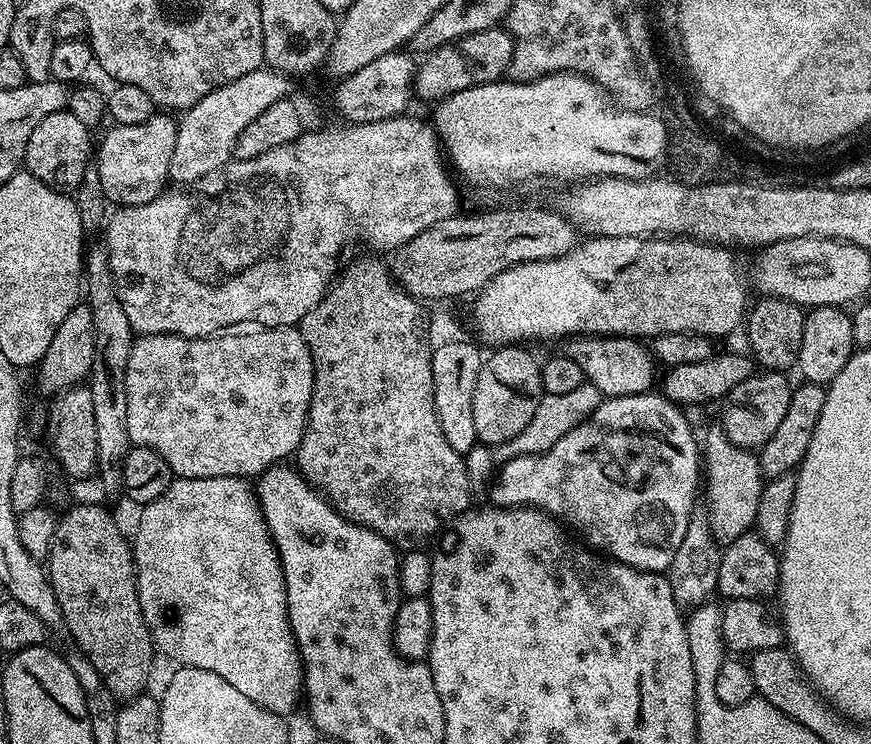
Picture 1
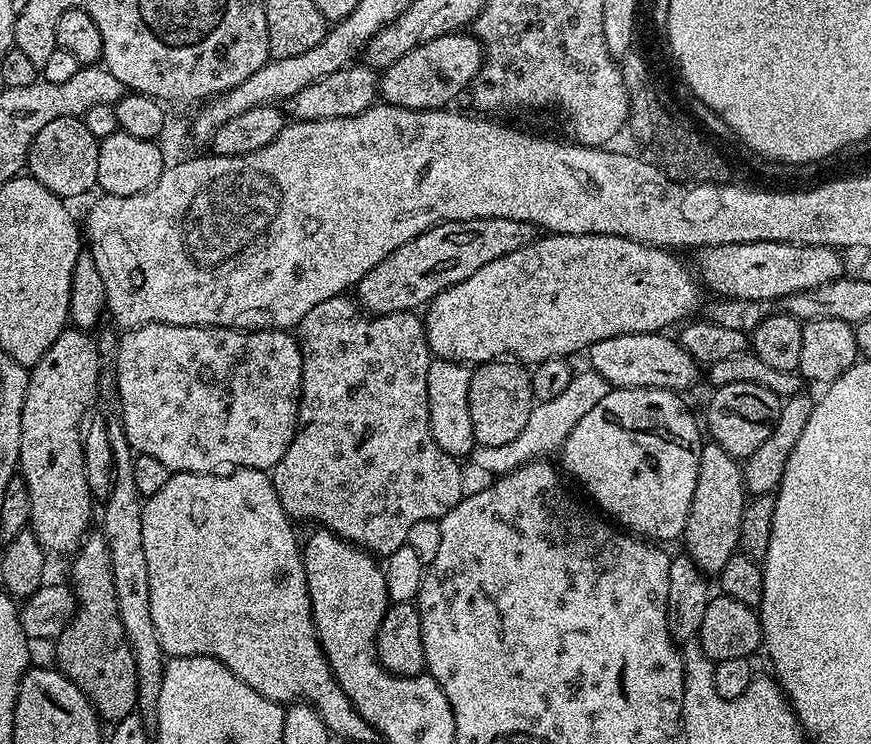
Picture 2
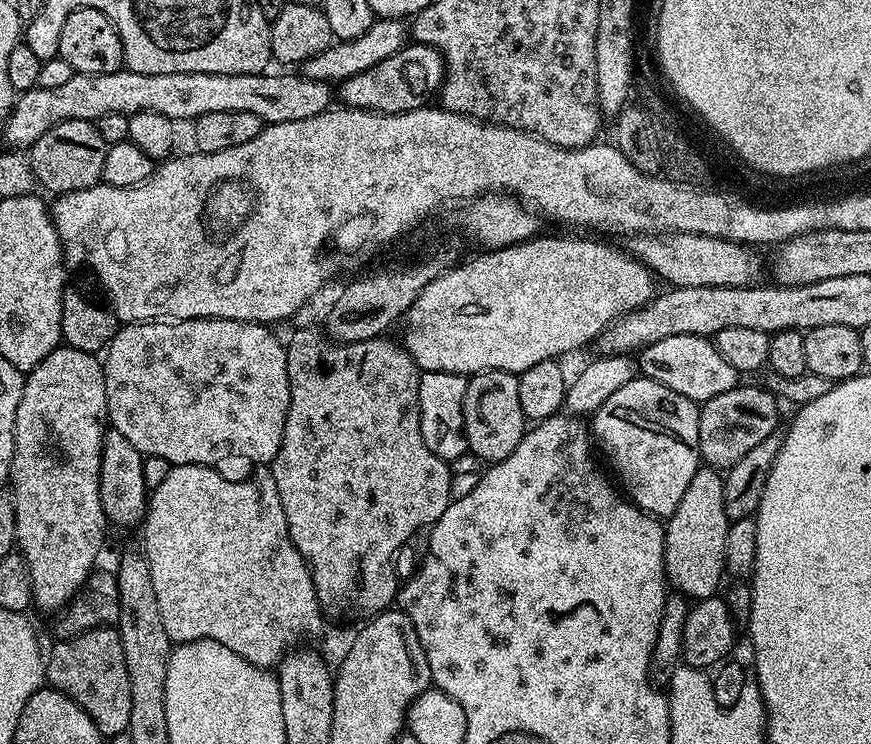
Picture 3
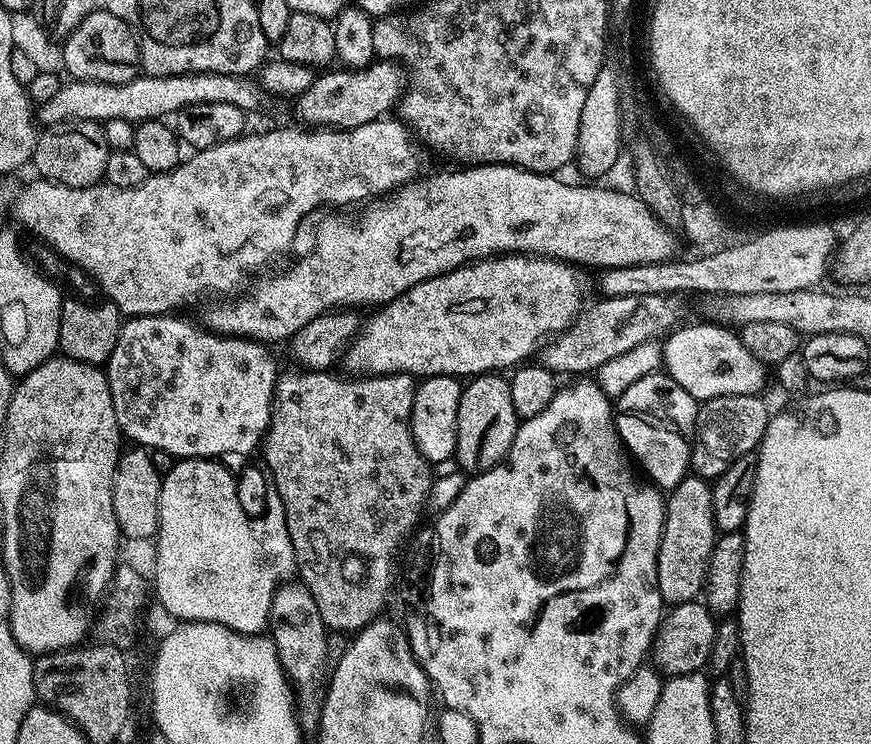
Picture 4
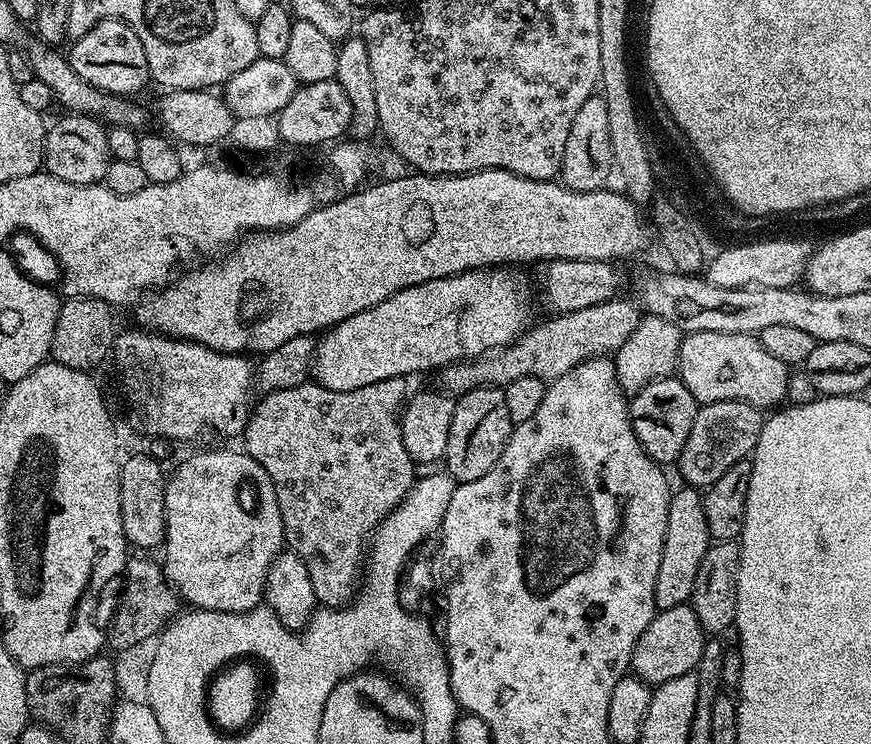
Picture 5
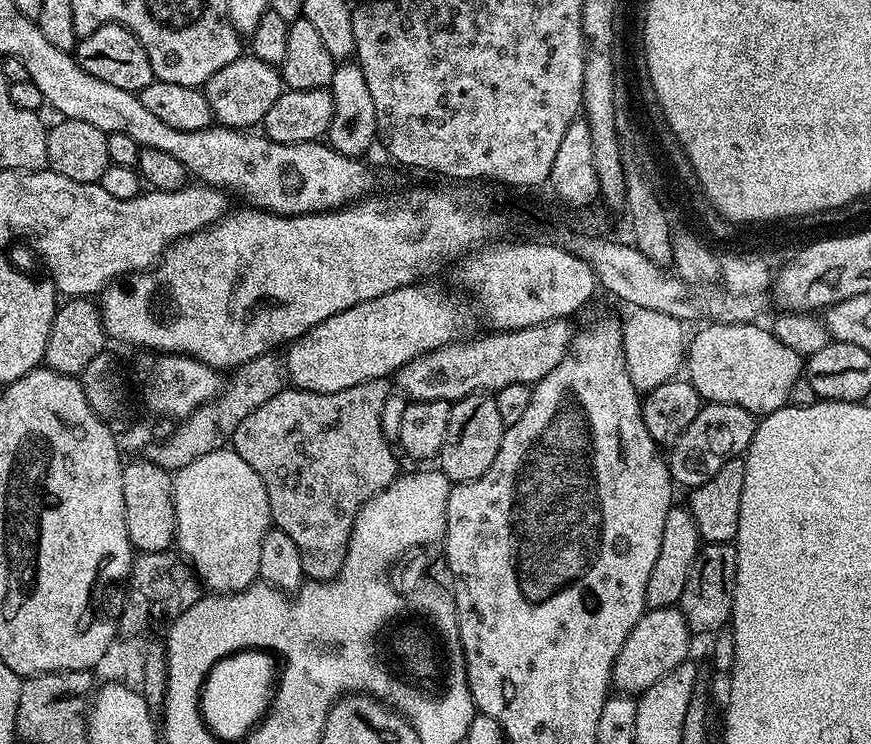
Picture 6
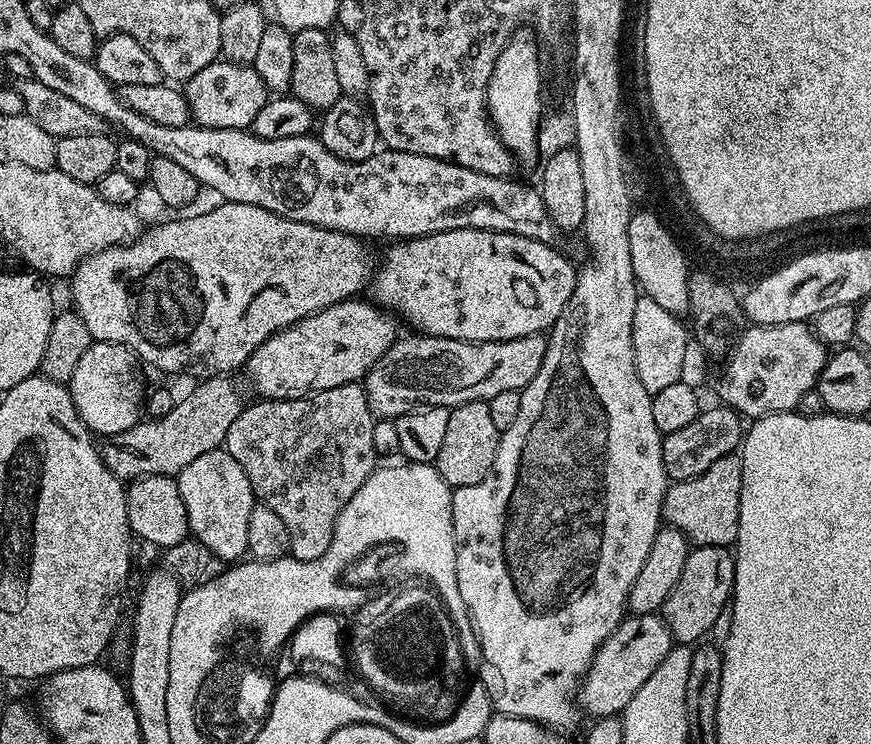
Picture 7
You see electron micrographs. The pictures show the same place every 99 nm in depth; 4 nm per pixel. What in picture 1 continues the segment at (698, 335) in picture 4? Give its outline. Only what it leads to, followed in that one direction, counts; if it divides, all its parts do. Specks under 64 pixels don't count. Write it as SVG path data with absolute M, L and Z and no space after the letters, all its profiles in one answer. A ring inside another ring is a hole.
M593 336L567 341L566 355L578 362L587 383L600 391L601 397L633 396L653 391L658 361L647 343L627 336Z

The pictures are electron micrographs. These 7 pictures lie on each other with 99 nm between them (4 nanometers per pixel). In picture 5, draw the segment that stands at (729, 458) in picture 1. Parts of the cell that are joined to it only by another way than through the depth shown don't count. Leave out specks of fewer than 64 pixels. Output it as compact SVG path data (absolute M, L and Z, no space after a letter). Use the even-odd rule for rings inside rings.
M680 486L680 489L677 487L670 498L670 510L666 514L662 562L658 562L658 578L654 582L654 602L657 609L691 601L694 578L698 578L698 566L702 566L702 558L709 543L703 495L691 486Z

